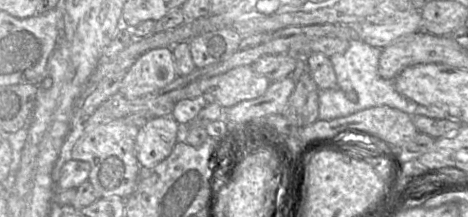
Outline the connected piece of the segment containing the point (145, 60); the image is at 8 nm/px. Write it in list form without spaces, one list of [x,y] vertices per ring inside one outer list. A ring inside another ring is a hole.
[[[156,48],[138,57],[121,81],[119,93],[127,99],[134,99],[170,84],[176,78],[171,49]]]

